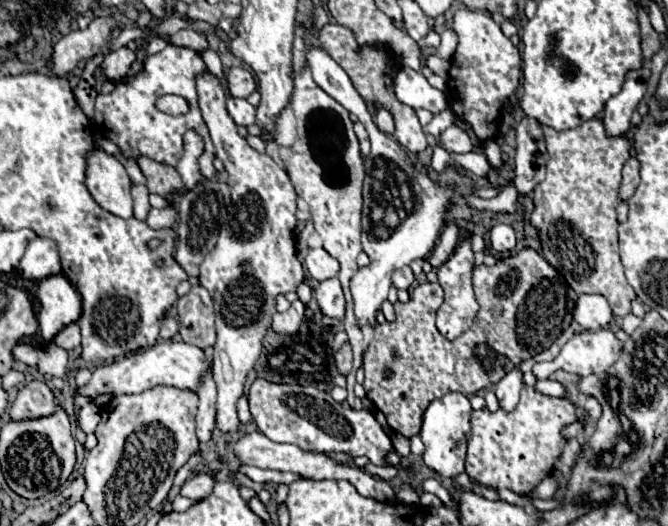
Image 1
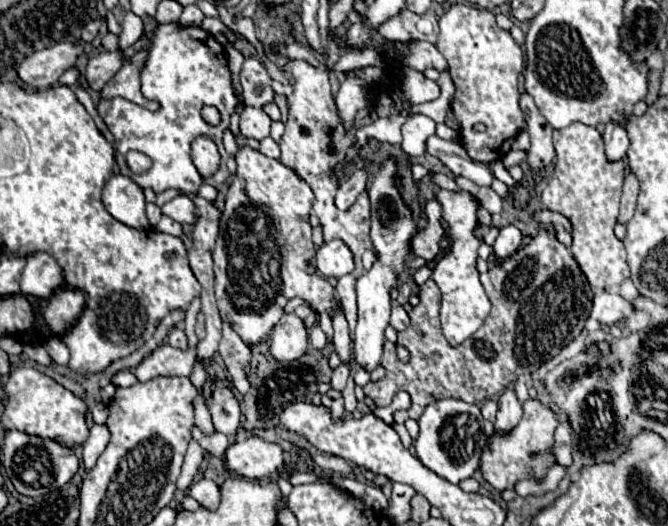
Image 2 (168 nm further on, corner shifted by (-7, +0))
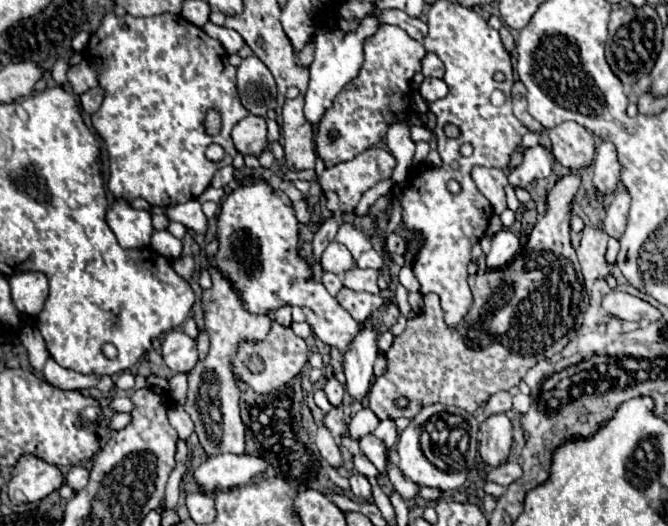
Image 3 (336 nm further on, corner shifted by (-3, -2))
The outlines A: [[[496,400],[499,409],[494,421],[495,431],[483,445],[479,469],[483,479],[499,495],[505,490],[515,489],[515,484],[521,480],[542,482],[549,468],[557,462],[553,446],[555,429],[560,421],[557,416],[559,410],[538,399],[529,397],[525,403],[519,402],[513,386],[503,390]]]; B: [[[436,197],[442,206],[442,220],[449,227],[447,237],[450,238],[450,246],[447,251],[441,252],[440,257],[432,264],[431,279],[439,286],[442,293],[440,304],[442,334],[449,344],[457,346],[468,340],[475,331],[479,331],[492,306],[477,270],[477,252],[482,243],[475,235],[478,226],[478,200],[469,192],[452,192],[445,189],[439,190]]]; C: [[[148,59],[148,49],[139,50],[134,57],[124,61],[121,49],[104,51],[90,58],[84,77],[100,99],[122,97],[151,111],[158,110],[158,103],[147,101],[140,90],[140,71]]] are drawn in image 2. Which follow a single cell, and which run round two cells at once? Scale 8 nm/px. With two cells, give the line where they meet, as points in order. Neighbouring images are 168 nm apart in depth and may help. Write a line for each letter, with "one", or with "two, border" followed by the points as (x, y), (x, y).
A: two, border (522, 403), (522, 415), (518, 422), (505, 432), (495, 432)
B: one
C: two, border (124, 61), (120, 68), (104, 84), (99, 93)

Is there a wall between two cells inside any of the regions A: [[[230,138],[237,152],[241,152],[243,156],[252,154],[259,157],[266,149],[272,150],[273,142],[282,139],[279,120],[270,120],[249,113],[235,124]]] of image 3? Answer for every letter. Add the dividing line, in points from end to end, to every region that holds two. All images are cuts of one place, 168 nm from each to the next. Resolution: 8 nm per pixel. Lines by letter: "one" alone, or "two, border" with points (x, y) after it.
A: two, border (266, 119), (266, 134), (266, 148)

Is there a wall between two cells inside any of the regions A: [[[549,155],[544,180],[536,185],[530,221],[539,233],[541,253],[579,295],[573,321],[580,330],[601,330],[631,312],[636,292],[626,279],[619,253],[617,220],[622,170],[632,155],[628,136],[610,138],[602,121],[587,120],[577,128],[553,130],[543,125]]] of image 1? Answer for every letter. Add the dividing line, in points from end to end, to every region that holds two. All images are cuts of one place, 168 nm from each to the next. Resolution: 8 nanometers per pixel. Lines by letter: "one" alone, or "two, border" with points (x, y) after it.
A: two, border (579, 295), (582, 293), (600, 293), (607, 300), (616, 318)

